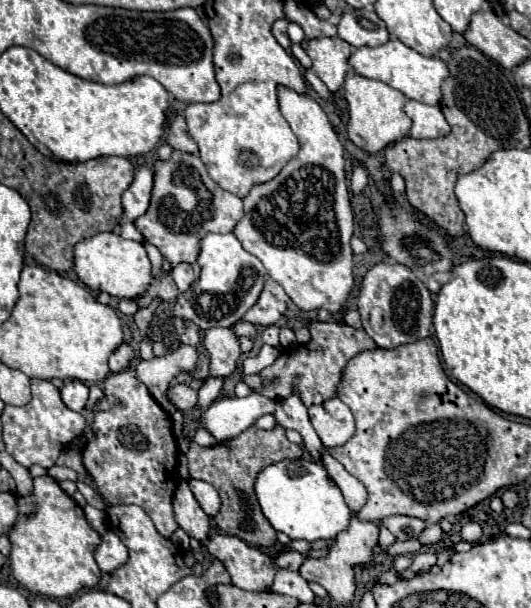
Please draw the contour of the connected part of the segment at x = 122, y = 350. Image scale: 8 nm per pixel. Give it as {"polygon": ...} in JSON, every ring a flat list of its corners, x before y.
{"polygon":[[122,342,110,356,108,360,108,368,110,368,110,374,116,374,116,372,122,372,126,368,130,368,134,364,134,348,130,342]]}

